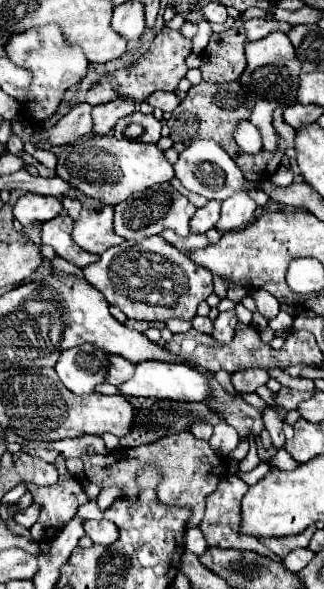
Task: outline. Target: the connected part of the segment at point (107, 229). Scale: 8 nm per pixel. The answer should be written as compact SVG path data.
M105 206L103 210L81 210L79 220L73 228L73 240L87 252L103 254L107 248L121 244L125 238L119 238L113 232L113 208Z

